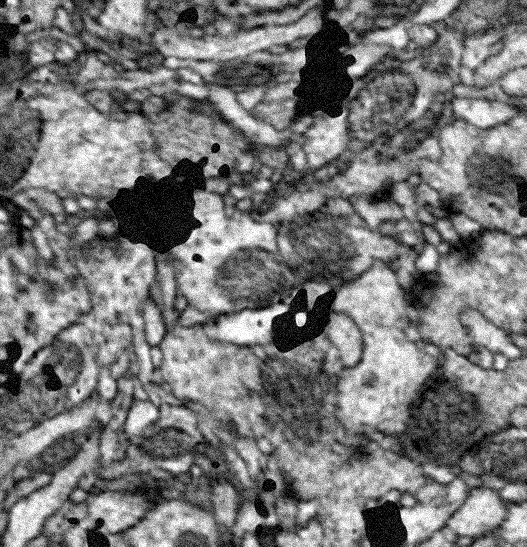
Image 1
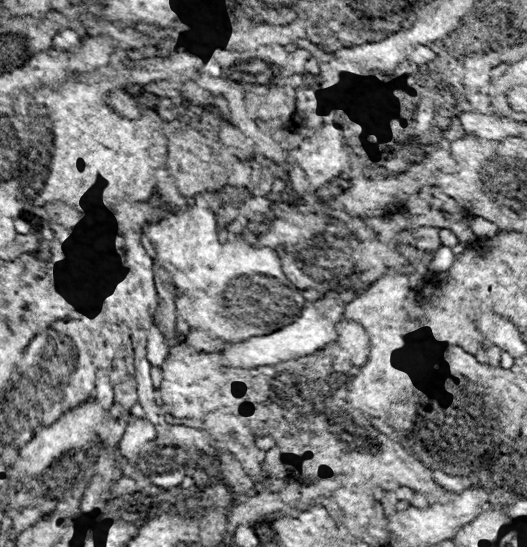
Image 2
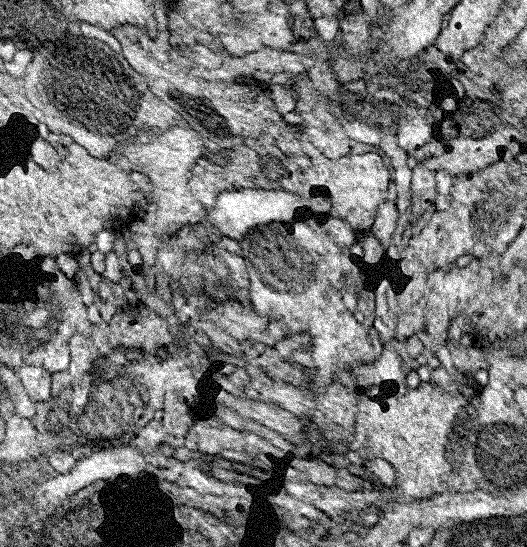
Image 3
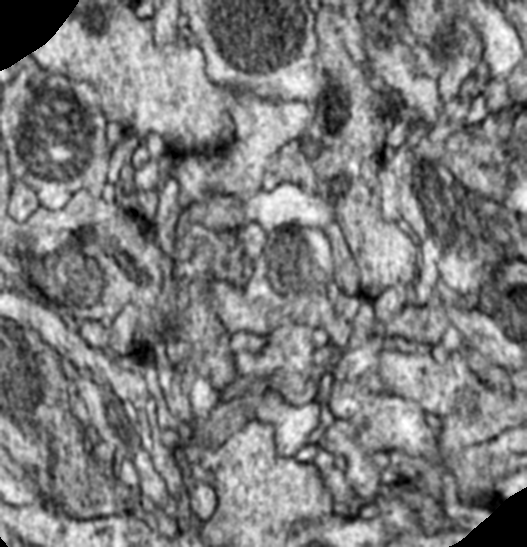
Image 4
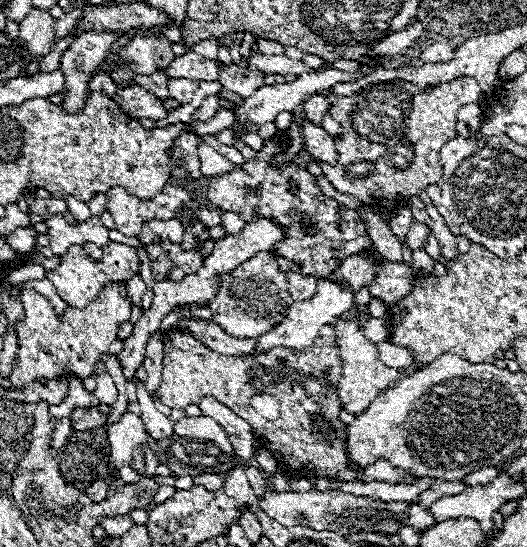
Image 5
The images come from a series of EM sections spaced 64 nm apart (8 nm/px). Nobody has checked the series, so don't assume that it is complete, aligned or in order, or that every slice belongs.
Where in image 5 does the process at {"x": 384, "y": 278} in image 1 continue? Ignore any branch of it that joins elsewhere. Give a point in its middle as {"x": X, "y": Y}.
{"x": 364, "y": 379}

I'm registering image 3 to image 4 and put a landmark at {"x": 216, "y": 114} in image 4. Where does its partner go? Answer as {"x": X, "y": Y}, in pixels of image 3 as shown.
{"x": 127, "y": 178}

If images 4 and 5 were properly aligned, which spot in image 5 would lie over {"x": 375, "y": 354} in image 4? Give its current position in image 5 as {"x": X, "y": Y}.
{"x": 131, "y": 305}

